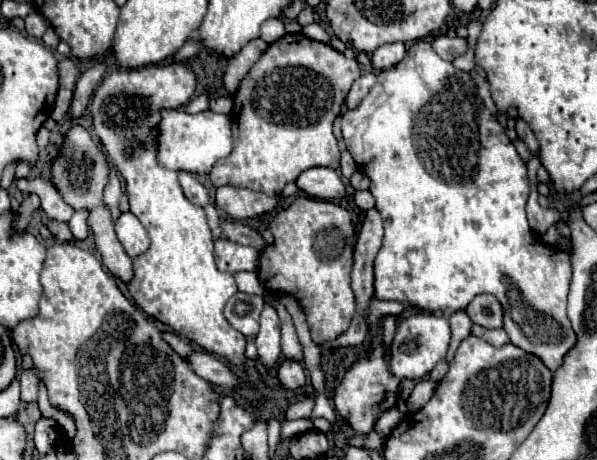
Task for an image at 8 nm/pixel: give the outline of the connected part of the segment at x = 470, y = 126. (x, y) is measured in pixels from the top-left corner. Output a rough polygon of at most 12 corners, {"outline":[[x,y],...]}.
{"outline":[[416,41],[342,137],[384,219],[374,297],[480,293],[554,371],[570,257],[472,77]]}

